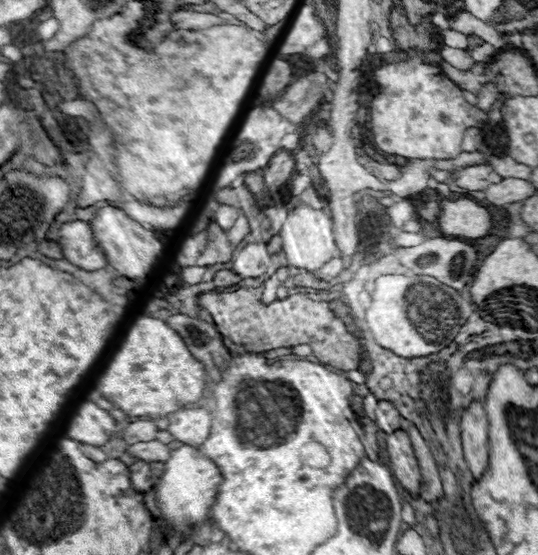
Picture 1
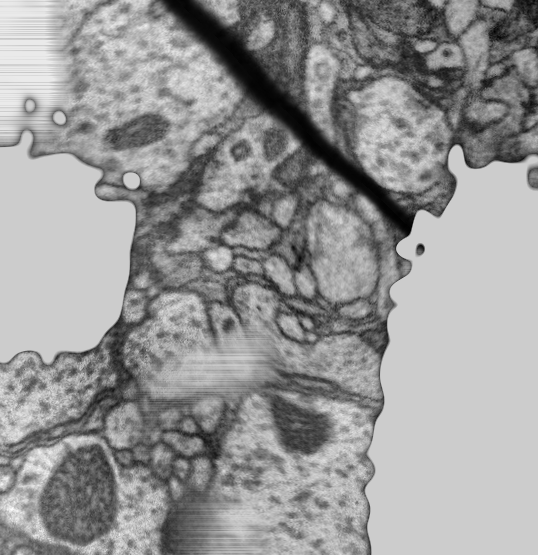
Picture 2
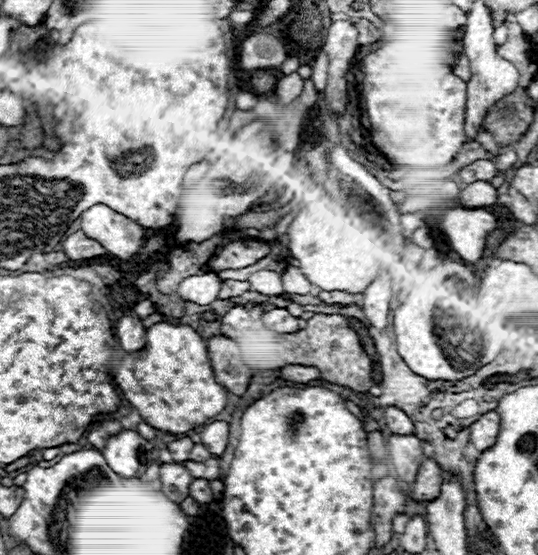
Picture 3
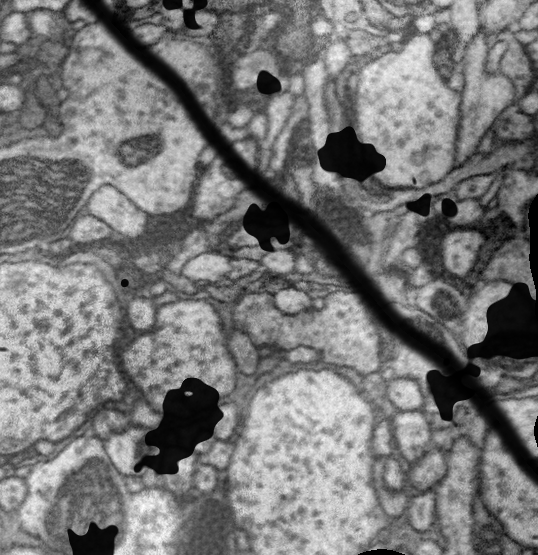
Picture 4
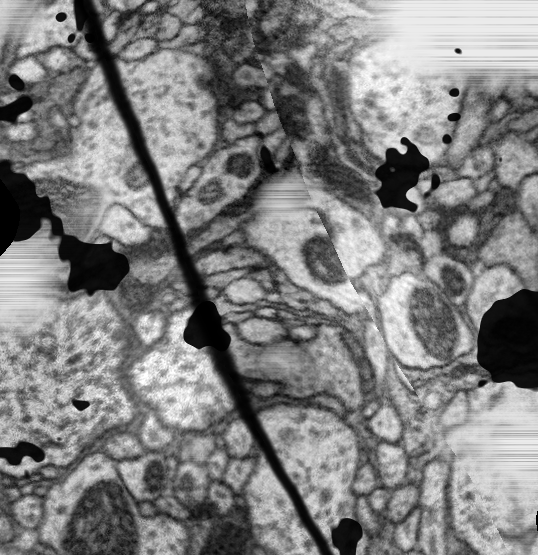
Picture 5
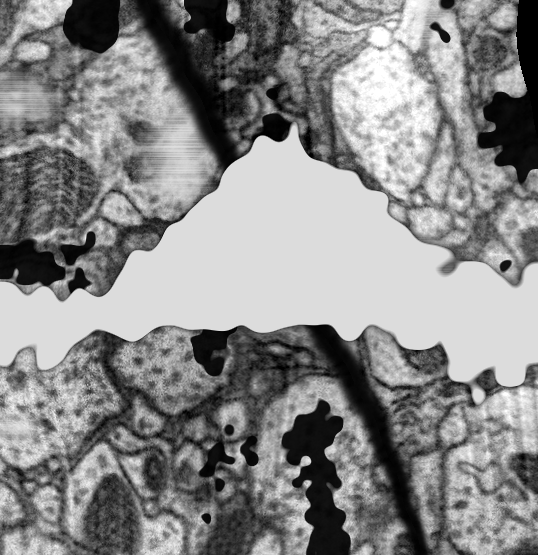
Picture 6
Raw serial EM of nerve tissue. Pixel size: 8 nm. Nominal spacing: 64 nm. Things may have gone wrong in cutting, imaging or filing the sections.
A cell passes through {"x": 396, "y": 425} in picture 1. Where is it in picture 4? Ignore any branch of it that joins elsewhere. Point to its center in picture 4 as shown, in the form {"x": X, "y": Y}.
{"x": 407, "y": 394}

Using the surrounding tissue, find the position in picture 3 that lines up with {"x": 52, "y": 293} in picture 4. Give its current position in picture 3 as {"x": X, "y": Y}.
{"x": 45, "y": 310}

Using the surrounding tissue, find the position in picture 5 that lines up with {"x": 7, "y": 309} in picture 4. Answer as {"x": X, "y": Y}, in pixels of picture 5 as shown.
{"x": 8, "y": 344}

